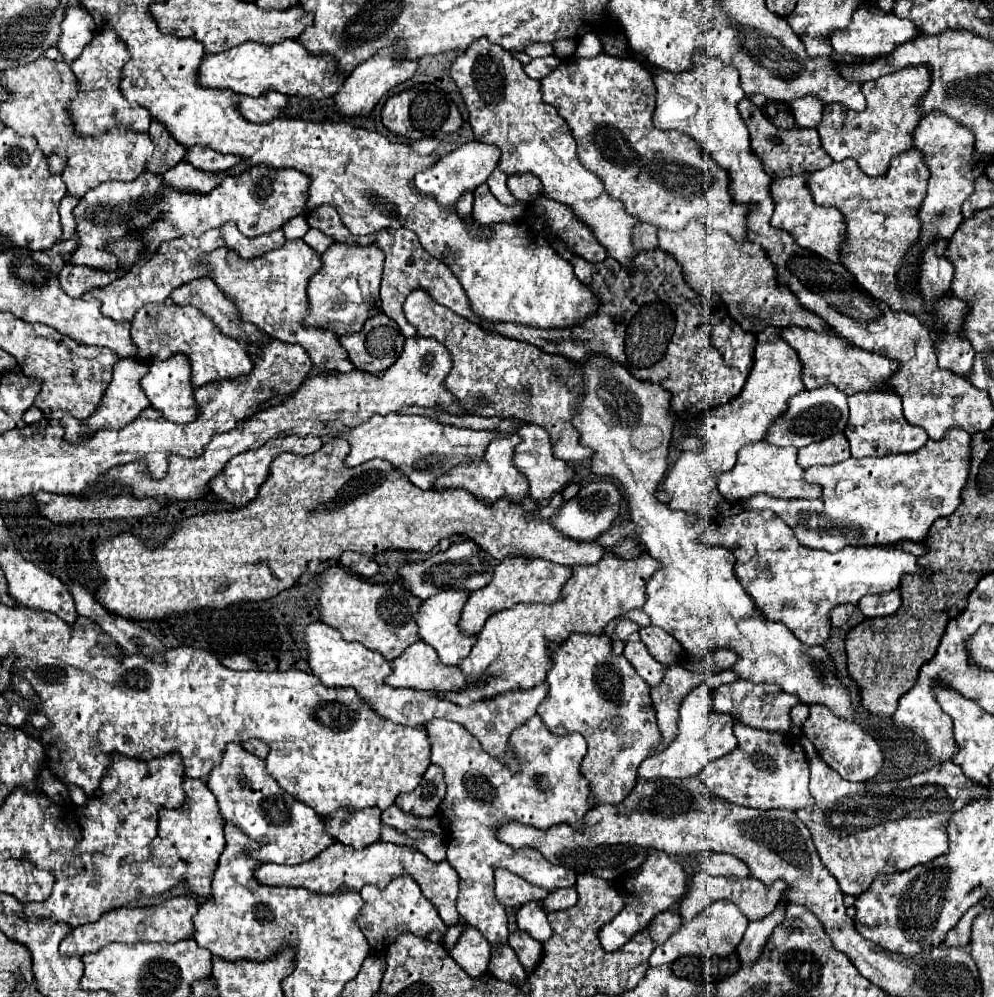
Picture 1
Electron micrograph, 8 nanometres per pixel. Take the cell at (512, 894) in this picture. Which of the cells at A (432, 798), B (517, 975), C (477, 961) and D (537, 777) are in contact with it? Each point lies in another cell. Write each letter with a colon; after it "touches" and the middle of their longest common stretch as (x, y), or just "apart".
A: apart
B: apart
C: apart
D: touches (515, 874)

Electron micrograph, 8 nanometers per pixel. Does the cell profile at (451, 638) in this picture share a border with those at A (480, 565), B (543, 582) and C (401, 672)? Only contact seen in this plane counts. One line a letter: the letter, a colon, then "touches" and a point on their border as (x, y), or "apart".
A: touches (446, 590)
B: touches (460, 618)
C: touches (437, 654)

